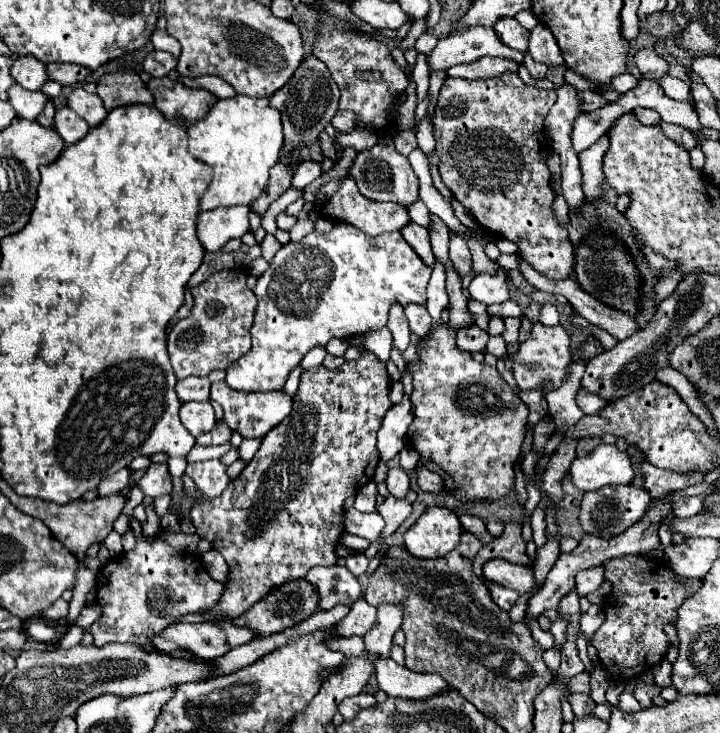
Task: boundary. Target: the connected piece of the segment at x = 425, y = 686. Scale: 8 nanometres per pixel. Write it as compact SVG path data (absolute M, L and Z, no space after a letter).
M369 656L375 664L375 678L378 686L387 696L407 698L407 700L427 700L429 696L437 696L449 690L449 684L441 680L437 674L417 674L409 668L401 668L391 658L383 660L377 656Z

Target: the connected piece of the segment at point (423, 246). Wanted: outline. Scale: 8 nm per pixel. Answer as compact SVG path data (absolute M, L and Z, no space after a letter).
M411 222L411 224L407 224L407 226L401 230L401 234L403 234L403 238L409 242L409 246L421 256L421 260L423 260L429 268L433 268L435 256L433 256L431 248L429 248L429 232L427 232L427 228Z

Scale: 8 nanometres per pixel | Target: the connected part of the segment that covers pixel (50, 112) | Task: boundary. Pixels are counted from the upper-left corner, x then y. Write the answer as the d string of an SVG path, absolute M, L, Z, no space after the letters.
M49 100L47 106L45 106L45 110L39 114L37 122L39 122L41 126L45 126L45 128L53 128L53 116L55 116L55 108L53 108L53 102Z

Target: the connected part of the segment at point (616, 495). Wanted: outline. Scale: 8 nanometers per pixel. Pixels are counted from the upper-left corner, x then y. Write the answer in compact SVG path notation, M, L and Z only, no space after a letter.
M605 486L593 492L587 492L581 500L581 510L579 510L579 524L587 534L595 534L601 538L609 538L609 536L617 536L621 532L625 532L631 524L635 524L637 520L643 518L643 514L647 512L649 504L653 502L653 498L649 496L649 492L635 488L635 486Z

